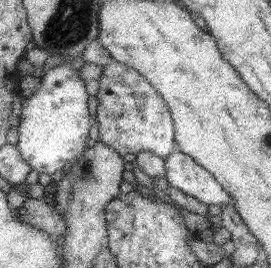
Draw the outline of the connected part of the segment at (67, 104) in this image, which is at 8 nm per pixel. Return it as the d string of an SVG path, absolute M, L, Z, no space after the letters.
M66 63L49 70L41 80L35 94L23 99L17 146L32 170L52 175L85 154L91 130L89 91L78 71Z

